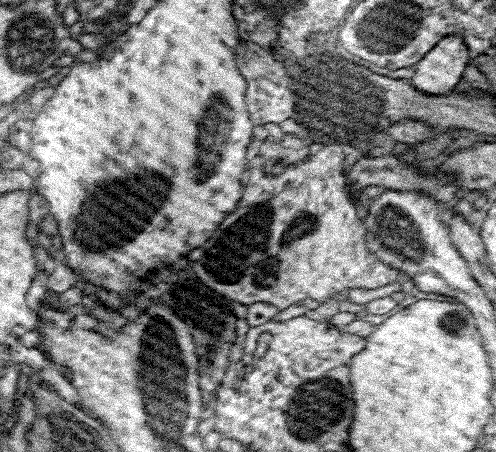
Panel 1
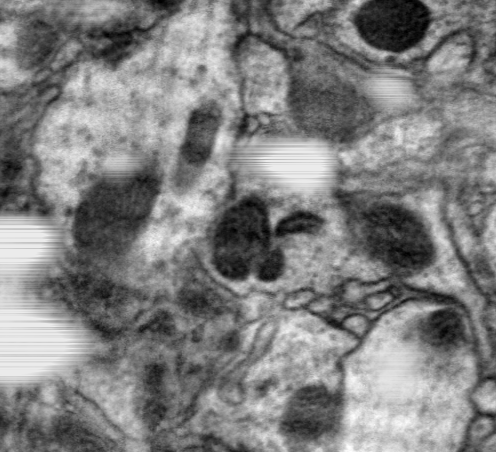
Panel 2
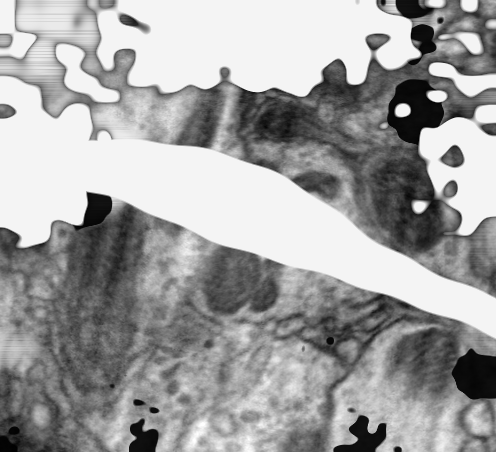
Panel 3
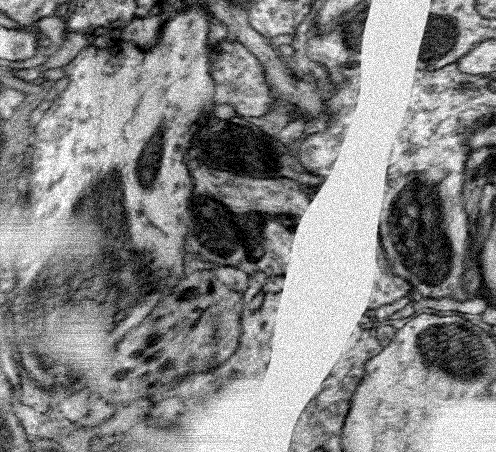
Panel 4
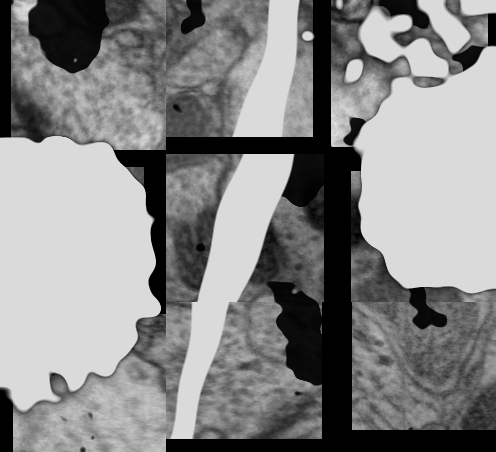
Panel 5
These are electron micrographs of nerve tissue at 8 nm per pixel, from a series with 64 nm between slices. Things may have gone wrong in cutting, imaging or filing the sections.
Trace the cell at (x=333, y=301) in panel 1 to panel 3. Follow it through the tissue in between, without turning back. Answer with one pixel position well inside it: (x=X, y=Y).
(x=318, y=334)

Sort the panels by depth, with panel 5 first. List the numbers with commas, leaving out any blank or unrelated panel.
5, 4, 3, 2, 1

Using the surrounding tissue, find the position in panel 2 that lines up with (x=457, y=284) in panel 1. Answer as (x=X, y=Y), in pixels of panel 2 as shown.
(x=455, y=282)

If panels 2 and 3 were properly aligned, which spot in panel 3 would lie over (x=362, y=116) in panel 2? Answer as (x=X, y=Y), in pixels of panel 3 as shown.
(x=369, y=93)

